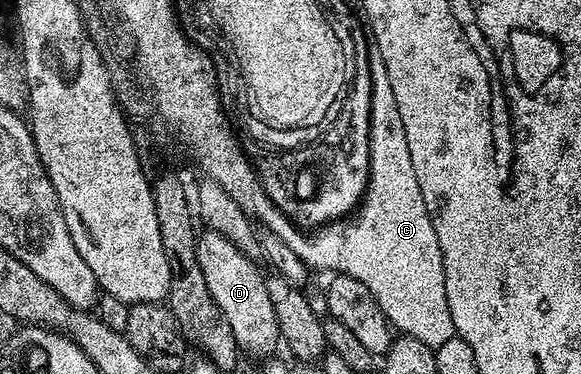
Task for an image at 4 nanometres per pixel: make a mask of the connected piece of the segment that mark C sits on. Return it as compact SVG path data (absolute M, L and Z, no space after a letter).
M363 29L359 31L362 40L367 44L367 52L369 53L369 73L371 74L371 168L369 169L369 177L367 178L367 191L357 210L350 217L344 218L342 221L332 221L316 230L314 233L308 233L306 230L300 229L279 210L278 207L267 198L265 189L259 183L259 176L253 170L253 163L250 158L243 156L243 151L239 147L235 147L235 127L232 120L228 118L225 125L213 123L211 129L207 131L207 135L211 135L211 143L219 143L219 163L217 165L205 165L202 170L205 172L206 178L216 179L223 186L225 193L229 193L229 197L233 197L233 201L237 201L244 207L250 205L263 205L263 213L261 215L262 224L268 226L271 230L277 232L285 241L285 245L289 245L289 249L293 249L293 253L297 253L297 257L301 257L301 261L305 261L305 265L312 271L327 271L331 275L348 275L356 281L361 281L361 285L365 285L365 289L369 289L369 293L373 293L373 297L377 301L377 305L381 305L381 313L385 313L385 317L391 323L392 328L399 335L408 335L409 337L417 337L417 341L421 341L421 345L429 345L437 348L445 345L445 341L456 338L455 326L453 325L453 317L449 313L449 301L445 297L445 265L441 257L441 245L437 245L437 233L433 233L433 221L429 217L429 209L425 209L425 197L421 197L421 185L417 185L417 169L413 169L413 157L409 157L409 141L405 141L405 124L401 122L401 112L397 109L397 101L393 97L393 85L389 85L389 73L385 73L385 61L381 61L381 48L372 41L370 30Z

